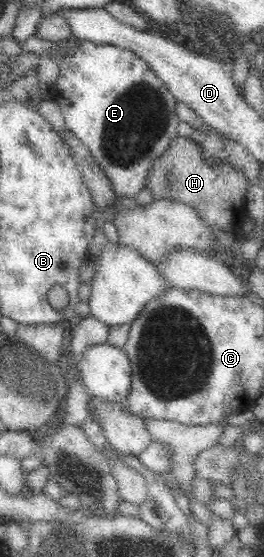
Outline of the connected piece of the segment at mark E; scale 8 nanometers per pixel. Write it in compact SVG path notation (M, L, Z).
M83 40L83 45L71 56L59 63L60 77L50 97L57 101L65 116L64 129L73 132L89 148L109 178L114 193L133 198L142 189L153 158L165 153L178 134L180 118L176 112L177 101L148 64L129 49Z

